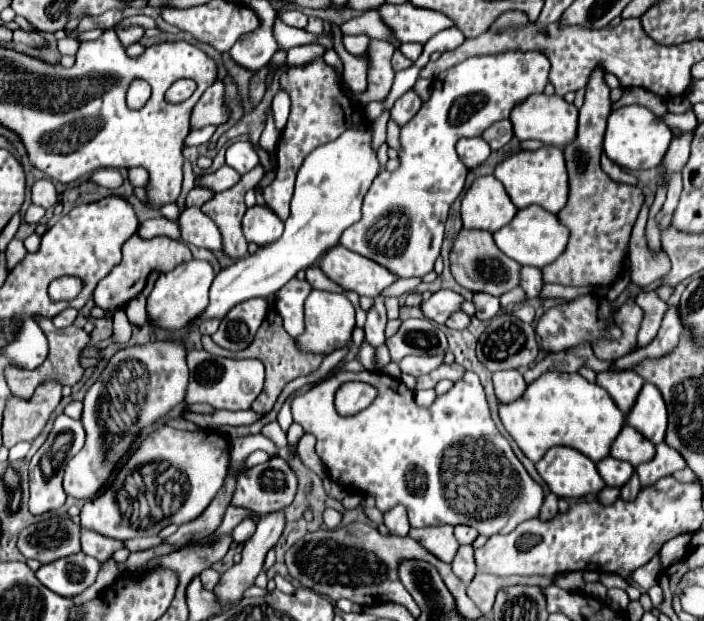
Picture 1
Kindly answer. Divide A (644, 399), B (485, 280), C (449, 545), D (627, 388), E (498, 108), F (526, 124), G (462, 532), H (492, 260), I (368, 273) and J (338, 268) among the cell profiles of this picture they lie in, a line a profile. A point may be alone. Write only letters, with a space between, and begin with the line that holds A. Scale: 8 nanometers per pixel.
A
B H
C
D
E
F
G
I J

